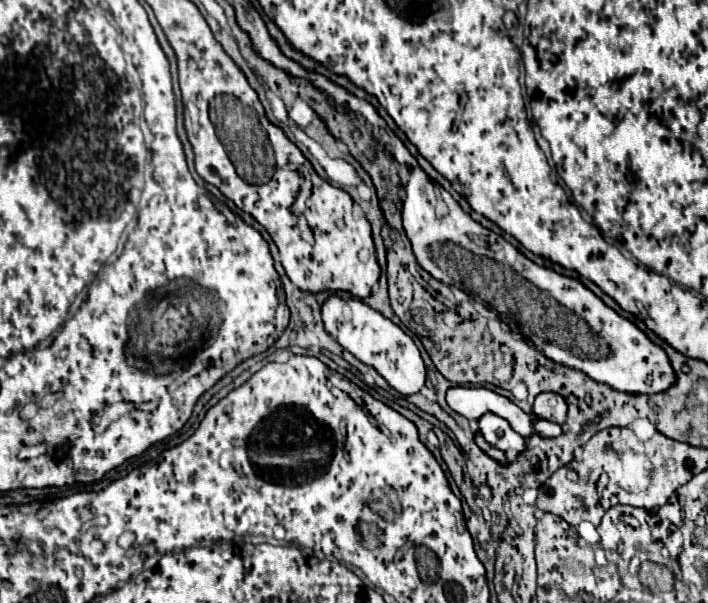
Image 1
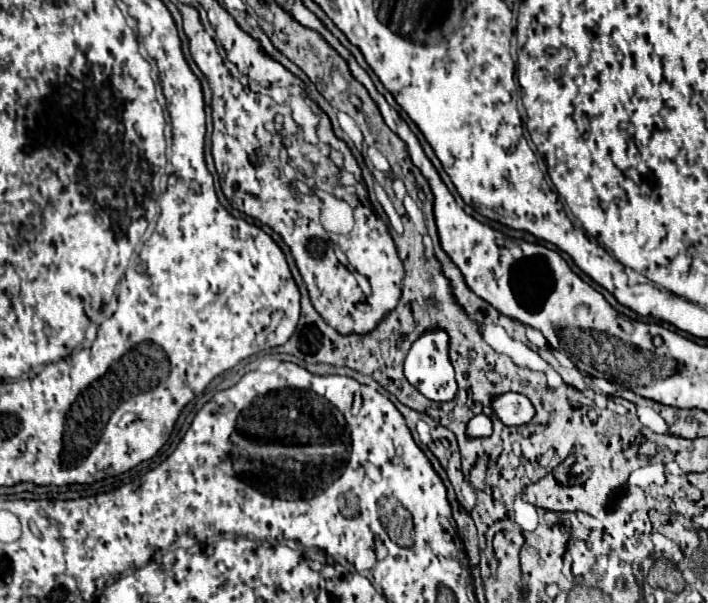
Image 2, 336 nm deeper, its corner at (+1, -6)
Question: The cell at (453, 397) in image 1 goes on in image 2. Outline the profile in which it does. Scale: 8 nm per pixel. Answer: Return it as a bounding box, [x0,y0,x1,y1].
[405,329,457,401]

